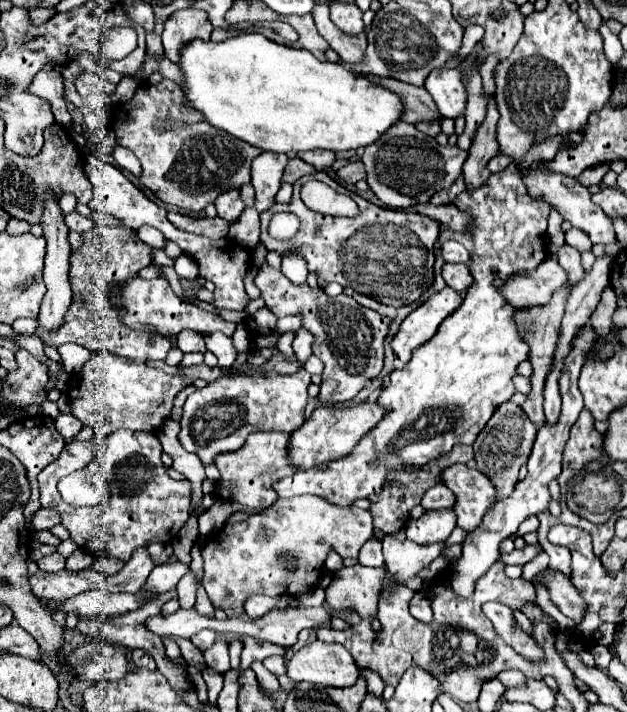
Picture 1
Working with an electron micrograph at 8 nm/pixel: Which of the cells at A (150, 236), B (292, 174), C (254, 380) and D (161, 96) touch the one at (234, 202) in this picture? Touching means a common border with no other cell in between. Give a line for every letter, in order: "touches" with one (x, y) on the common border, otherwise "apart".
A: apart
B: apart
C: apart
D: touches (226, 191)

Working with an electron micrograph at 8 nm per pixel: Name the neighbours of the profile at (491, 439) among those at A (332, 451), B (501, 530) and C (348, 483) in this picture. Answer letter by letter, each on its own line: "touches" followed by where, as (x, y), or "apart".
A: apart
B: touches (532, 447)
C: touches (488, 421)

